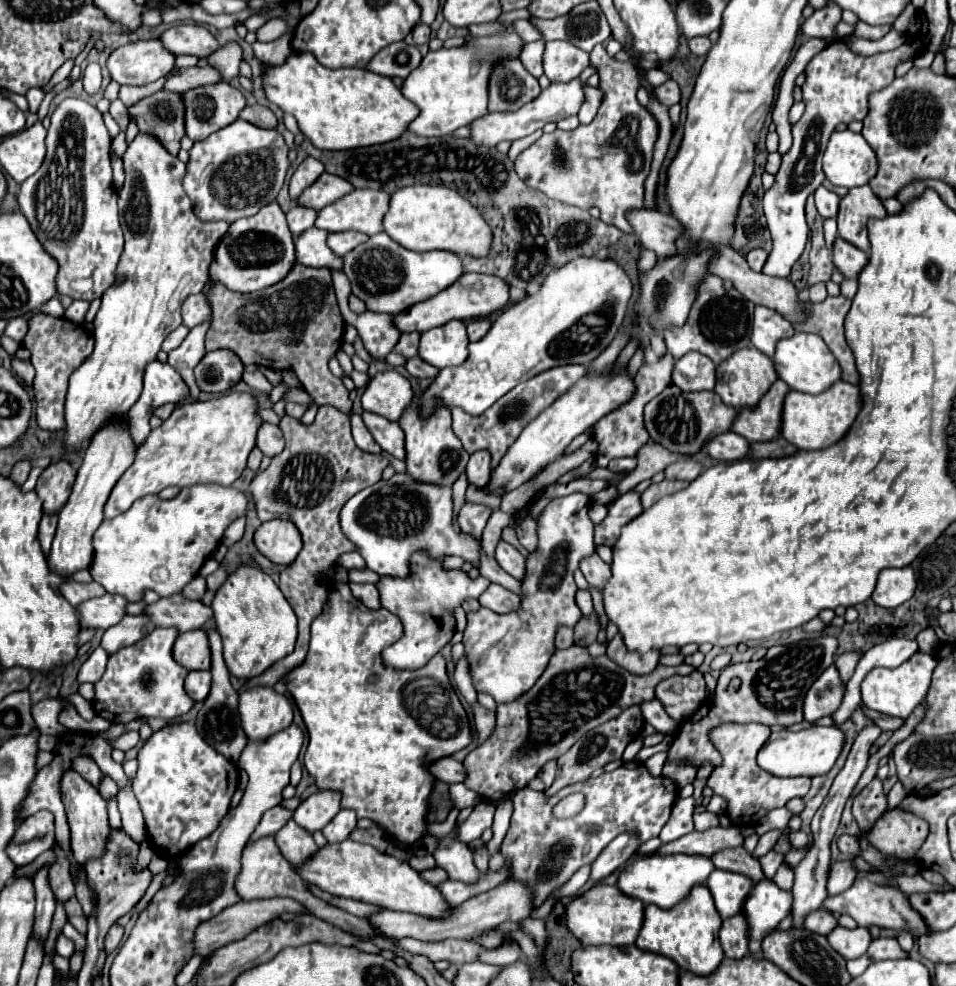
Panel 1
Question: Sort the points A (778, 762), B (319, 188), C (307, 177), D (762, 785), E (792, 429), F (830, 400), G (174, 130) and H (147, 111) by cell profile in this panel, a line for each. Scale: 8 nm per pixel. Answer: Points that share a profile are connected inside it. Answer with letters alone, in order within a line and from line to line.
A
B
C
D
E F
G H

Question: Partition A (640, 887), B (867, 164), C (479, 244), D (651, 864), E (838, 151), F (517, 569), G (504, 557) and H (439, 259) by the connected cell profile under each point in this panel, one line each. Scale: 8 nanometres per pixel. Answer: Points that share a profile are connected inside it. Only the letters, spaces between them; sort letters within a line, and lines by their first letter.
A D
B E
C
F G
H

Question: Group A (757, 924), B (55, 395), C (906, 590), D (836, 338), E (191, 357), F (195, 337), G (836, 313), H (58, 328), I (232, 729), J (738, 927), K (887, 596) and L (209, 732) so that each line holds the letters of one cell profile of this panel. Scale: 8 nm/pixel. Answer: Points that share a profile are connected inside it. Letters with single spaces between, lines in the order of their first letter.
A
B H
C K
D G
E F
I L
J

